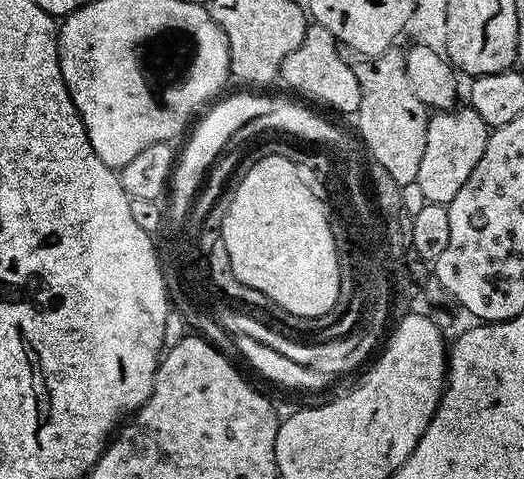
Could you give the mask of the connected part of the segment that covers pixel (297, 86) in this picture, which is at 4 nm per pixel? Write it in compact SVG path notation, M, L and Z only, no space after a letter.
M311 24L307 28L304 39L288 59L284 59L280 74L281 84L295 89L302 97L310 101L319 101L322 105L331 105L342 113L357 114L360 103L360 87L356 83L356 75L352 71L350 61L342 58L340 43L324 27Z

